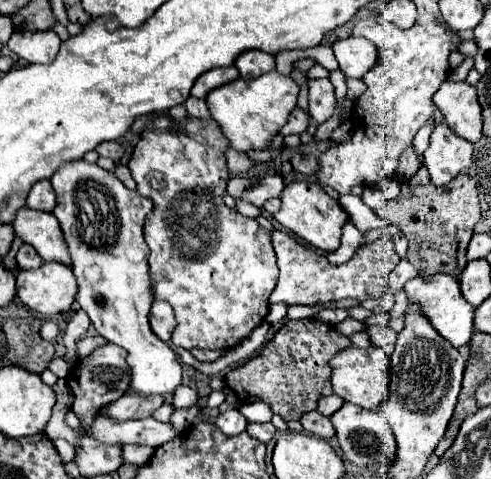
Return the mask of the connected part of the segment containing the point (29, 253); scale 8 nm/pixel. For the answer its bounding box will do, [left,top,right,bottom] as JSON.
[17,244,43,270]

